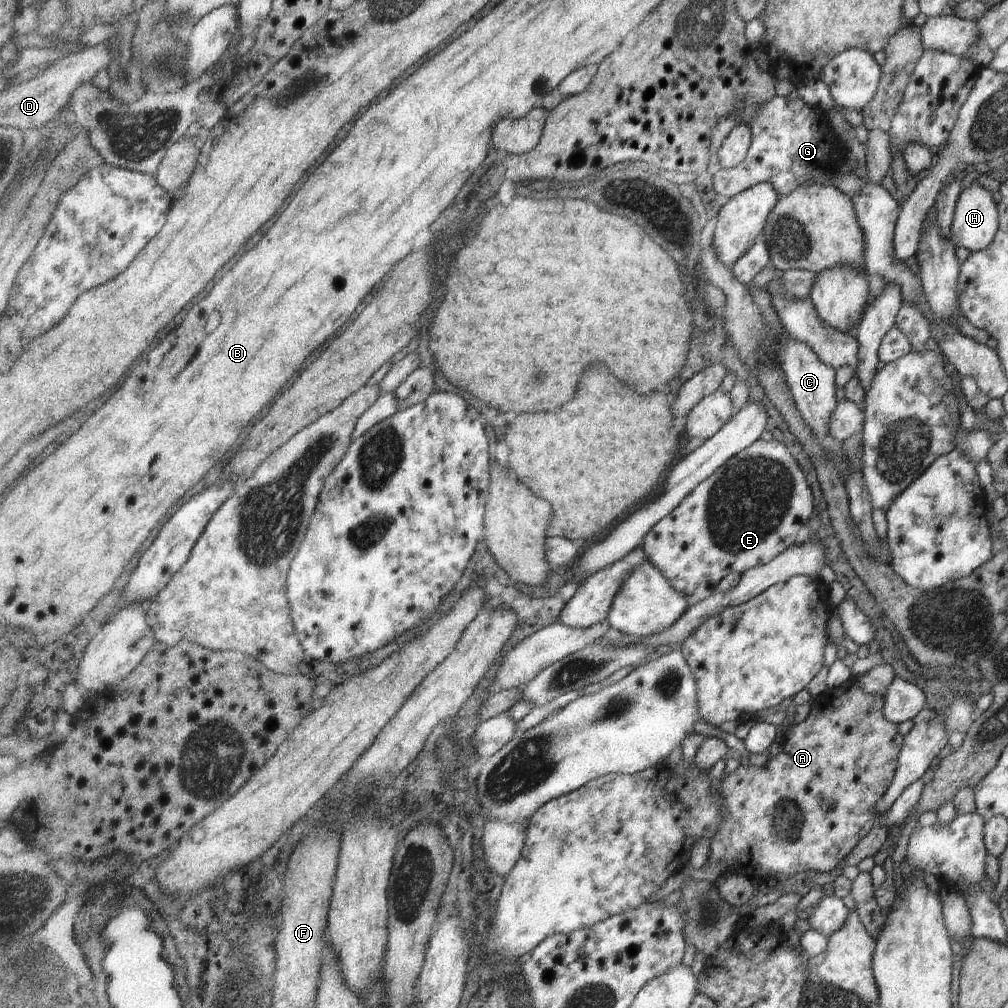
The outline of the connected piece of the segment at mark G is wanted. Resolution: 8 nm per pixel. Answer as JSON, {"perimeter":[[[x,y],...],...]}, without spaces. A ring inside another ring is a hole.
{"perimeter":[[[776,95],[773,100],[761,105],[761,110],[752,118],[750,127],[753,134],[752,147],[746,160],[735,168],[713,173],[713,190],[727,201],[765,182],[771,182],[780,195],[785,196],[802,186],[827,186],[830,183],[829,174],[847,172],[855,175],[853,170],[856,162],[848,161],[844,156],[845,143],[835,136],[827,115],[821,108],[813,108],[799,98],[789,100]],[[831,150],[840,153],[837,160],[829,158]]]}

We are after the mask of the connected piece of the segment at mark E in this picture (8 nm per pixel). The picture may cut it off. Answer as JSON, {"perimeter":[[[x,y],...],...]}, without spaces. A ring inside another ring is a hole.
{"perimeter":[[[759,440],[733,456],[710,478],[701,482],[678,508],[665,516],[644,539],[645,552],[650,562],[661,568],[663,576],[687,598],[689,605],[697,605],[718,593],[718,585],[731,572],[743,574],[751,568],[768,564],[777,558],[785,548],[795,545],[797,532],[813,512],[811,490],[799,464],[783,444]]]}

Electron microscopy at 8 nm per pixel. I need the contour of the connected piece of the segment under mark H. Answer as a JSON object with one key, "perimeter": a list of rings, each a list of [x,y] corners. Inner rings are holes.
{"perimeter":[[[972,181],[958,195],[949,241],[970,253],[984,250],[998,230],[996,204],[989,190]]]}

